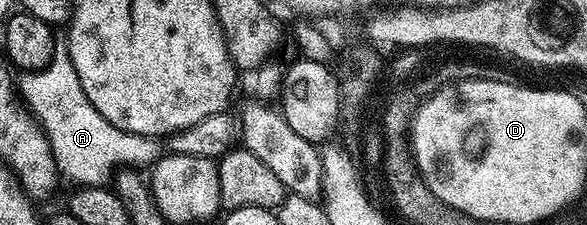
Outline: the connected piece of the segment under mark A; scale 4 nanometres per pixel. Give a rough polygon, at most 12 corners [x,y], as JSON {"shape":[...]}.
{"shape":[[66,37],[18,95],[73,184],[158,160],[86,97]]}

